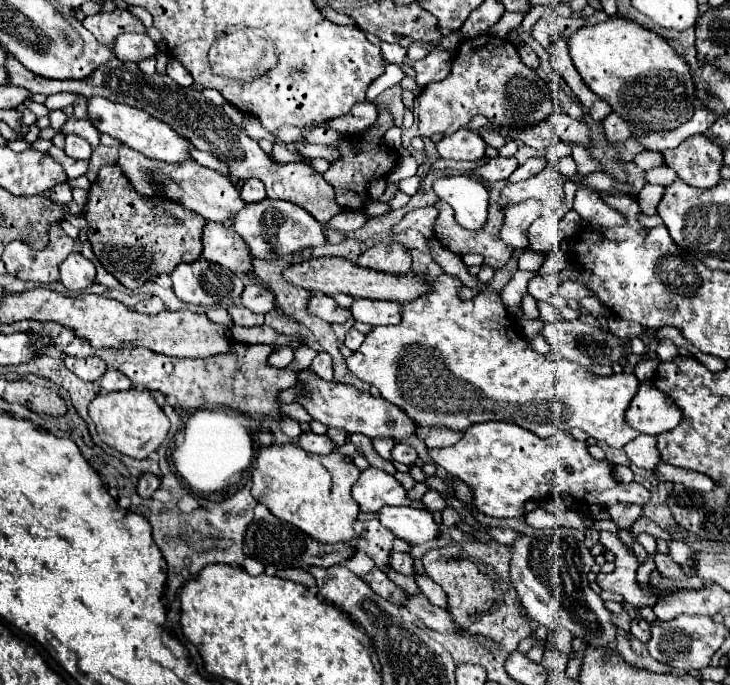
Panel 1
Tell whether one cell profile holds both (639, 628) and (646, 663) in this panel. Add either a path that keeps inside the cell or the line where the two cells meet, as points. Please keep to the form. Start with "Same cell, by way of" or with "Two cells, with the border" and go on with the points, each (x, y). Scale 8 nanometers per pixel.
Two cells, with the border (629, 630), (633, 634), (633, 637), (636, 637), (639, 641), (642, 641), (643, 643), (647, 644)

